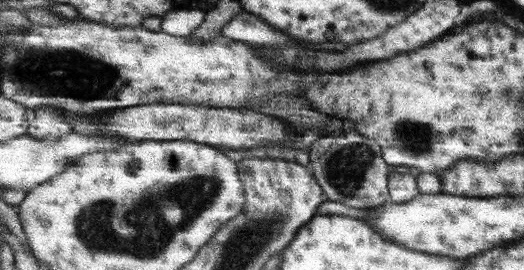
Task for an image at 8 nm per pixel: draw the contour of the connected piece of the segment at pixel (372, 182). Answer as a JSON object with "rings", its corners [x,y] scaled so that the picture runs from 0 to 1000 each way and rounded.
{"rings":[[[668,481],[662,493],[599,507],[594,519],[592,619],[601,633],[628,741],[672,770],[716,774],[748,748],[744,607],[733,578],[733,544],[698,500]]]}

